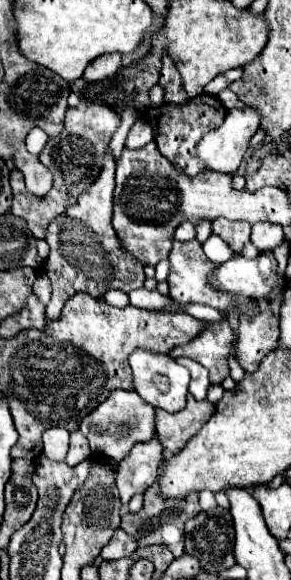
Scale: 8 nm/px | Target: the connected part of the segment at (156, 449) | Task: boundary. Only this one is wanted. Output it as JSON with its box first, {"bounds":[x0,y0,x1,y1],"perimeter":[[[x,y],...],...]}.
{"bounds":[117,435,163,505],"perimeter":[[[157,435],[151,441],[139,443],[131,453],[119,461],[117,489],[121,491],[121,503],[127,505],[137,493],[145,493],[159,477],[159,463],[163,457],[163,445]]]}

